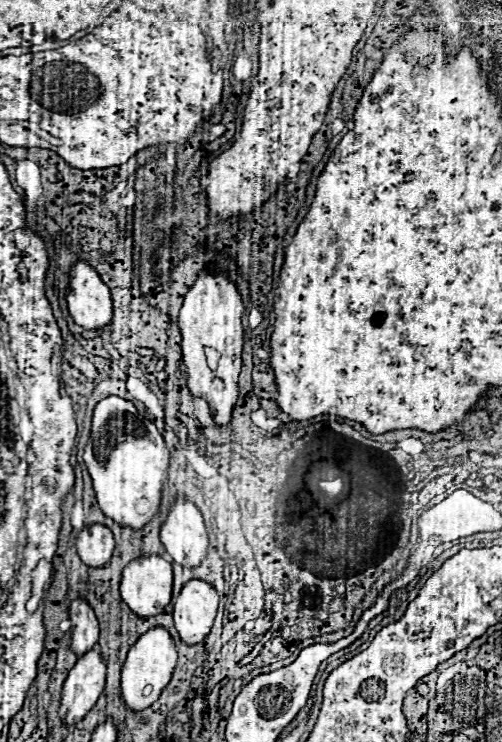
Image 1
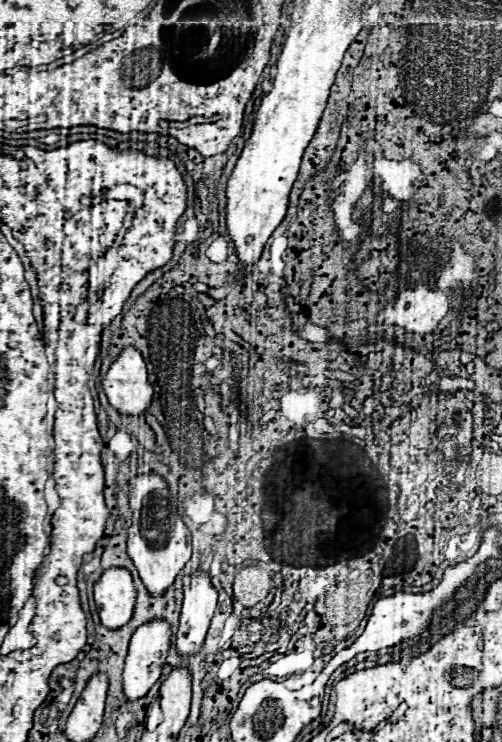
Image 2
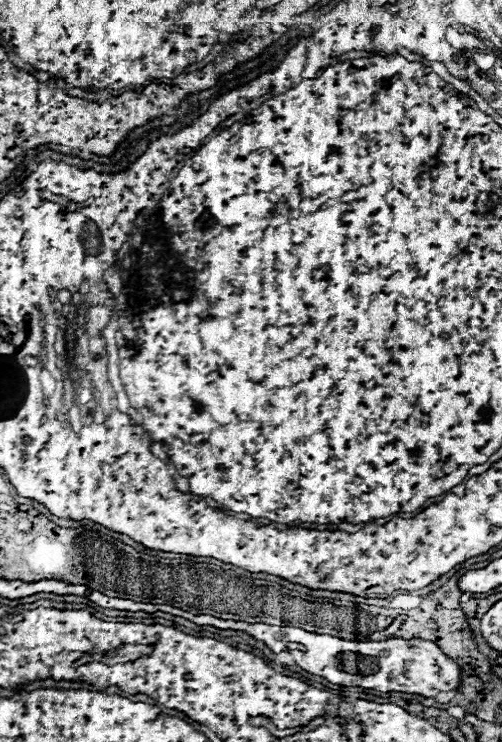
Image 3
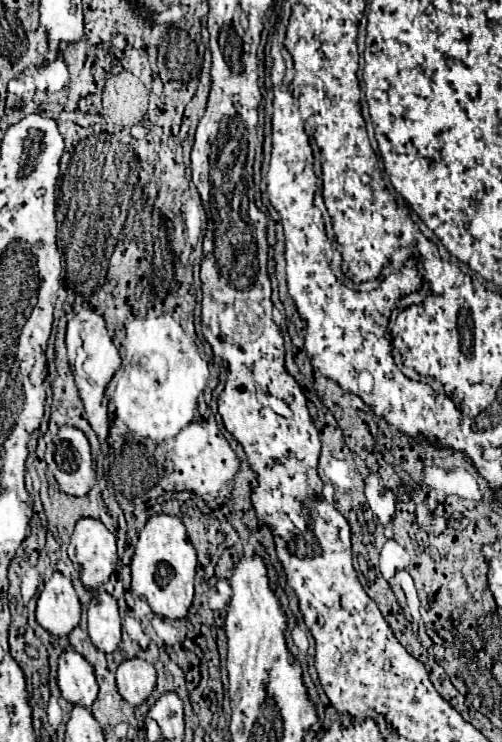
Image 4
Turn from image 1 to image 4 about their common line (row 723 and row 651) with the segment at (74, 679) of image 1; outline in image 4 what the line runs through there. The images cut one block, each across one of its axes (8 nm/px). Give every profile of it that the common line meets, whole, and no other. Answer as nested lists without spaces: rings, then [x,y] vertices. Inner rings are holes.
[[[72,648],[64,650],[58,658],[58,686],[68,702],[82,704],[86,708],[90,708],[98,696],[94,668]]]

